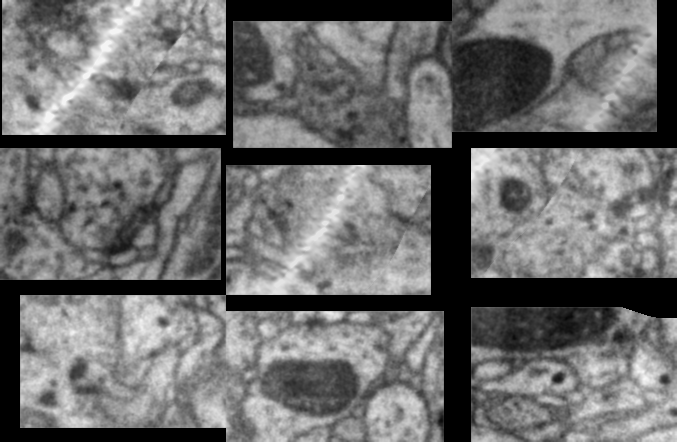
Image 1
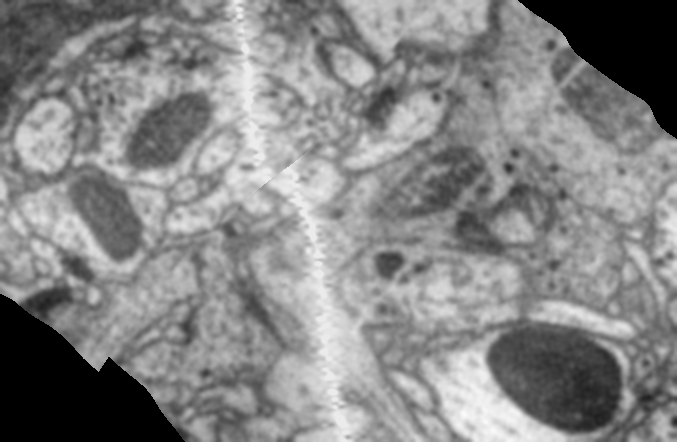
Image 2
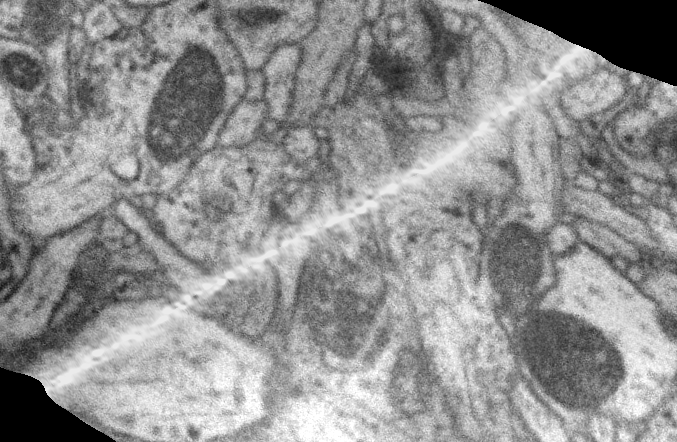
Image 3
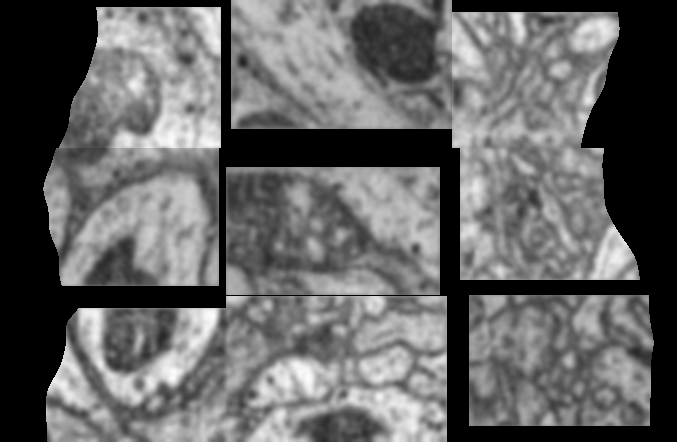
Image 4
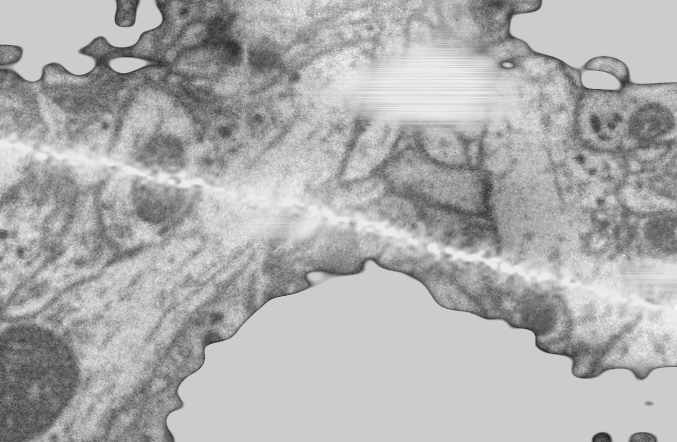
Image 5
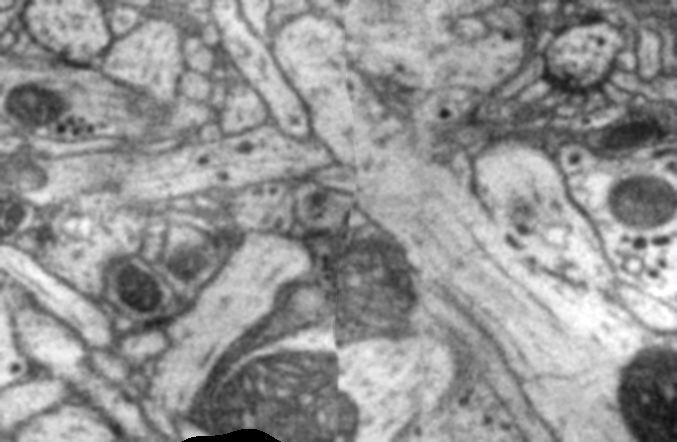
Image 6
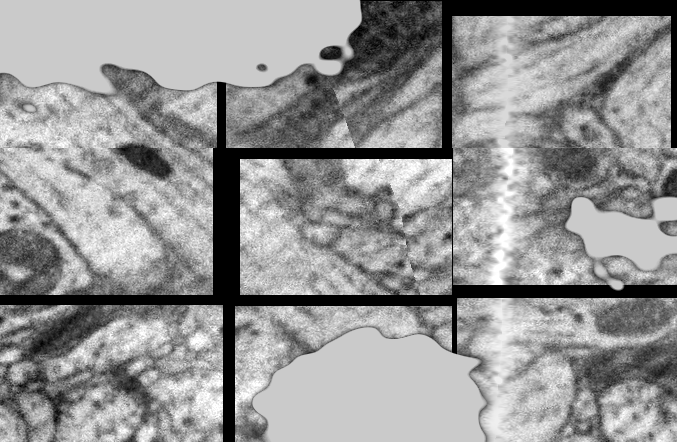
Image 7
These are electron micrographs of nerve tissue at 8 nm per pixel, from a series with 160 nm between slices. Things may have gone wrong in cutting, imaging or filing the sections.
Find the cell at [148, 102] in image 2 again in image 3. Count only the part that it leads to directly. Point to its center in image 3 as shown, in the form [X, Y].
[161, 92]

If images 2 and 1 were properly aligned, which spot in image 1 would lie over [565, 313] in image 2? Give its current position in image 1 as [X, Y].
[290, 171]

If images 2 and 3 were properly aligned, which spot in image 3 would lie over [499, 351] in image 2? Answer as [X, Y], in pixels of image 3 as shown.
[525, 314]

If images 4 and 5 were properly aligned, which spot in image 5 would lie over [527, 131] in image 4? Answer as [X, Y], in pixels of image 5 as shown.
[241, 17]

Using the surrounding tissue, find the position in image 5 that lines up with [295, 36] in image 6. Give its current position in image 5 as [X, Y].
[375, 51]

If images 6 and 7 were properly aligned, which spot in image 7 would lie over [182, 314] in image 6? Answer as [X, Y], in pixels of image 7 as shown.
[484, 118]

